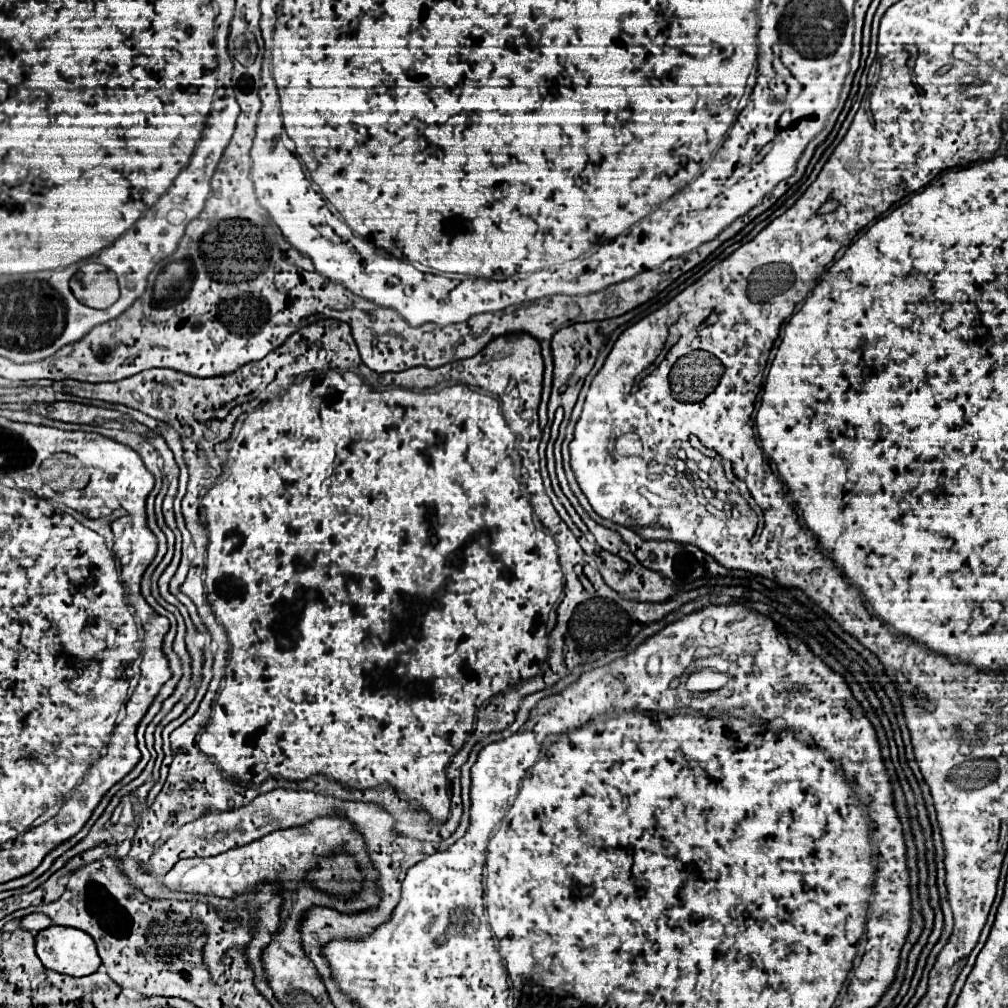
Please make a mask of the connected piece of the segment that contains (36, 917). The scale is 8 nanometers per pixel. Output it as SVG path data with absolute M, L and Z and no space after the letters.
M32 913L32 915L26 915L26 917L20 919L20 927L28 929L28 931L34 931L34 933L42 931L42 929L46 929L50 925L52 925L52 921L42 913Z

